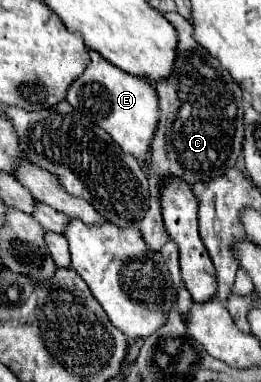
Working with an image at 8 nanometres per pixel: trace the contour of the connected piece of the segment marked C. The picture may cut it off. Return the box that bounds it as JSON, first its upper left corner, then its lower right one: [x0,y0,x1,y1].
[140,21,244,249]

